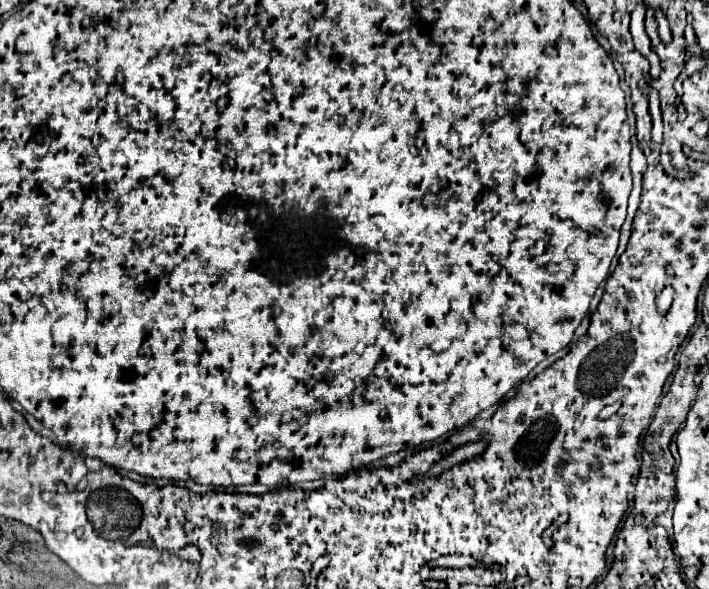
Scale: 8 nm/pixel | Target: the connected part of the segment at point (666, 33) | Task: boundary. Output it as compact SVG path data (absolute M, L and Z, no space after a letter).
M658 8L655 13L655 19L659 24L659 34L661 34L661 40L665 42L669 42L672 40L672 32L670 30L669 23L662 12L661 8Z

